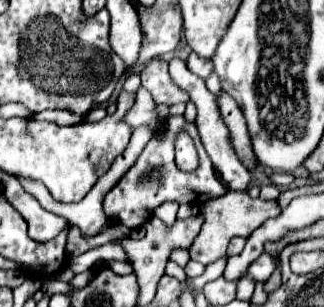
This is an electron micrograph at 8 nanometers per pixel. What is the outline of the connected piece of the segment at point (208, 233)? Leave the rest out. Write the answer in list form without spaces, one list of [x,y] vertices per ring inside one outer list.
[[[216,223],[204,225],[200,235],[190,247],[190,257],[202,265],[214,263],[216,259],[226,257],[226,247],[232,237],[222,237],[222,227]]]

